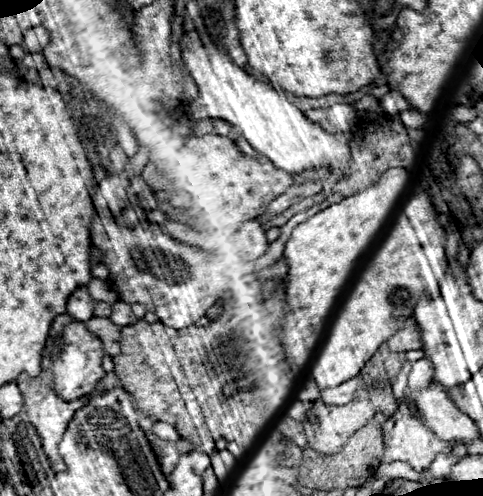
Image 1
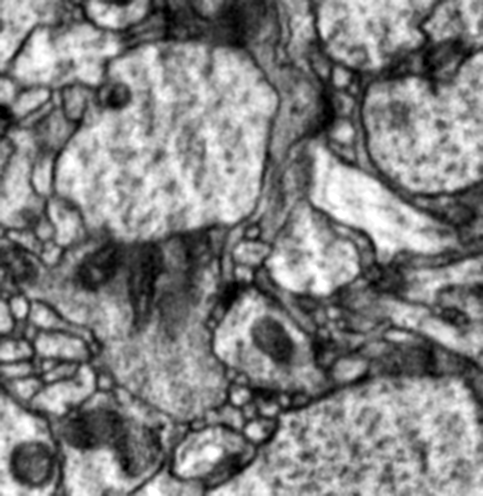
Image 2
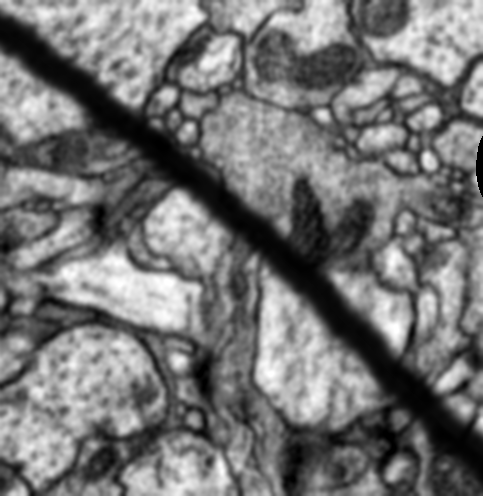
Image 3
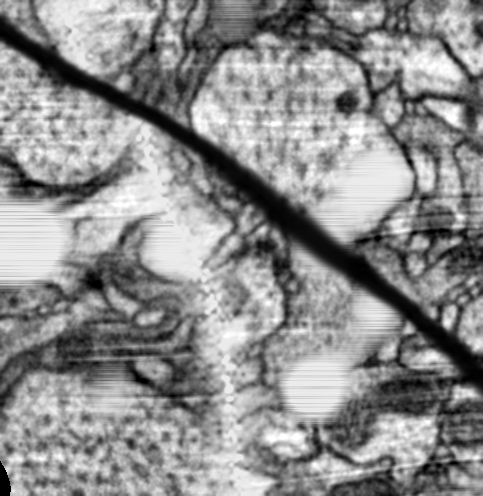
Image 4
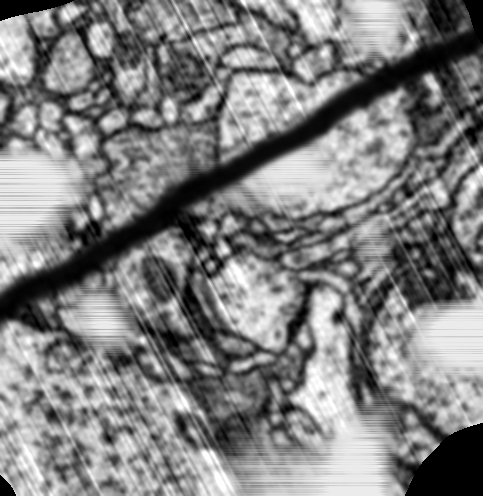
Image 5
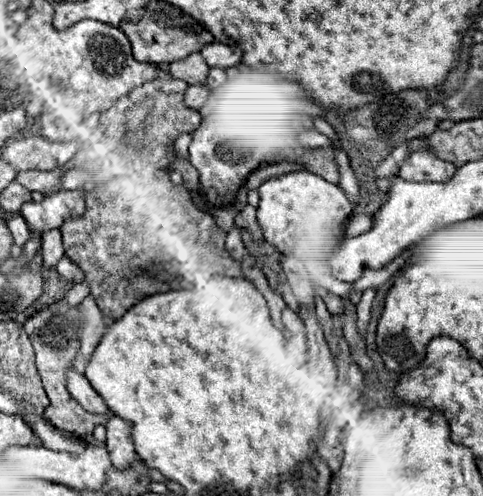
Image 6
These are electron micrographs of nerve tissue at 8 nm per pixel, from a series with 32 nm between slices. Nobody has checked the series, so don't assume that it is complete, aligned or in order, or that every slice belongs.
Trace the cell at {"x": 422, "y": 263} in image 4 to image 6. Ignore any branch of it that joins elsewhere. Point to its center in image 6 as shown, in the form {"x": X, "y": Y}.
{"x": 65, "y": 267}

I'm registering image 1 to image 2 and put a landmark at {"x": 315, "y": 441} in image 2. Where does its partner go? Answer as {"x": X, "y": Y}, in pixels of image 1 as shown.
{"x": 49, "y": 252}

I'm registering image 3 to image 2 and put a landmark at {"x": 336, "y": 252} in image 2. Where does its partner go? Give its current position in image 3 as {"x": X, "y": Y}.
{"x": 170, "y": 237}

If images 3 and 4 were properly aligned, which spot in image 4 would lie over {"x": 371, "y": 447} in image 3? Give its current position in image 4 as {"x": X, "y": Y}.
{"x": 289, "y": 6}

